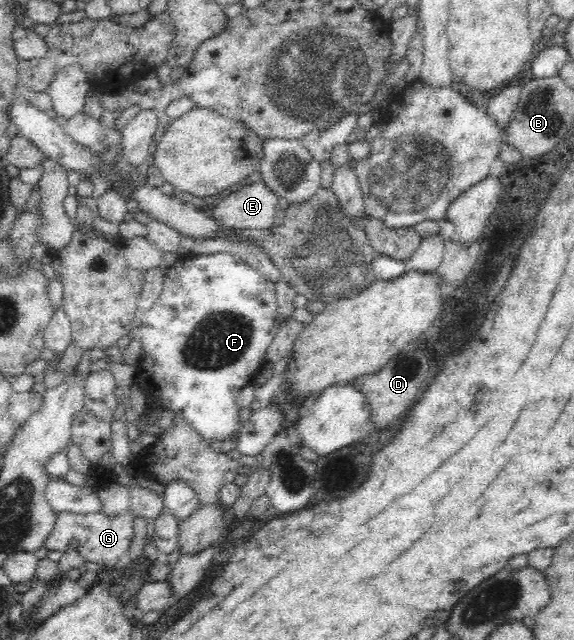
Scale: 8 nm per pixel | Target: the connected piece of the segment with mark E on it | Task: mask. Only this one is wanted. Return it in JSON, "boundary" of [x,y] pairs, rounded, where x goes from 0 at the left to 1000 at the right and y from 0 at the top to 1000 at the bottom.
{"boundary":[[[456,284],[425,289],[385,311],[369,328],[369,339],[397,356],[467,358],[488,308]]]}

